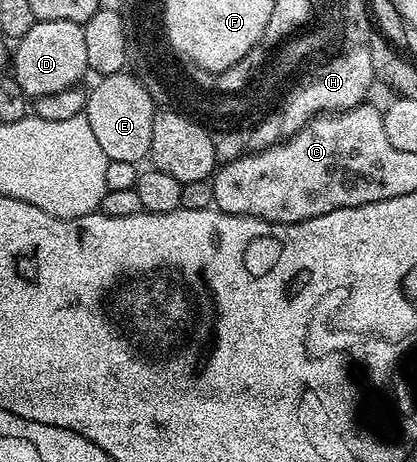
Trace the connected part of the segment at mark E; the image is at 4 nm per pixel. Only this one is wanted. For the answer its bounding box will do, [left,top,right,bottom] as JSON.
[84,73,157,164]

